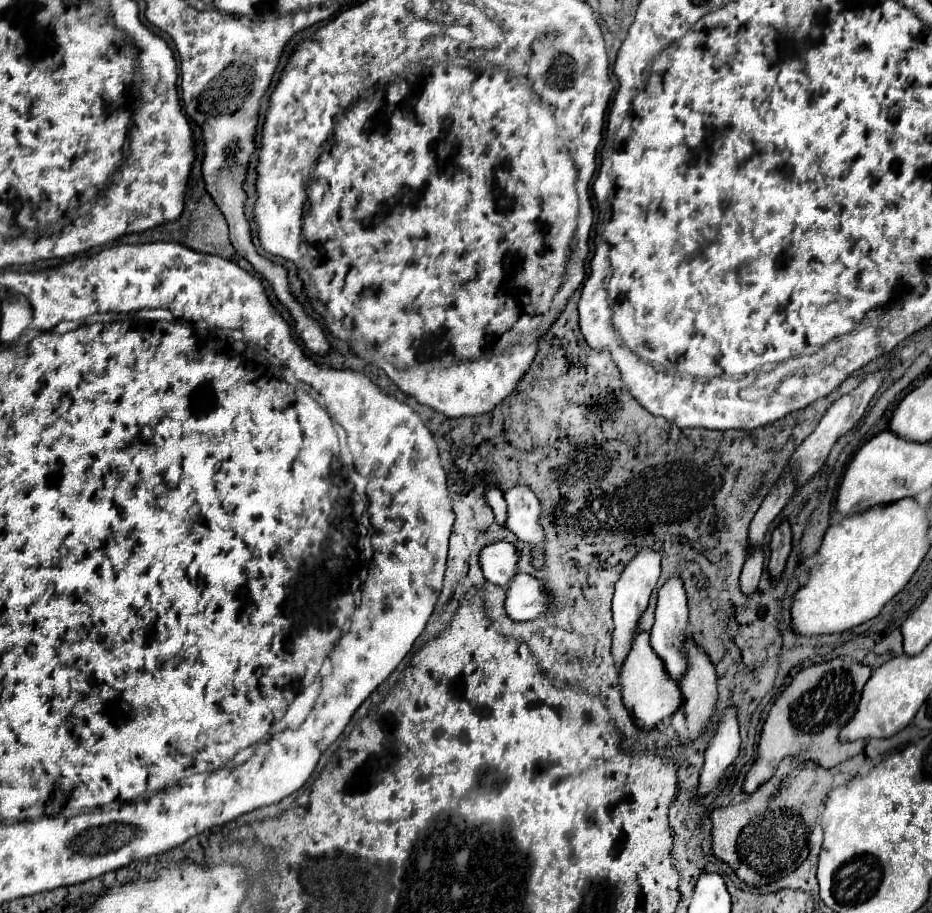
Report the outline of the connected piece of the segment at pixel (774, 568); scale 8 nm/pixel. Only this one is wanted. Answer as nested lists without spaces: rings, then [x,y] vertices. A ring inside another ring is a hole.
[[[782,522],[774,532],[772,532],[772,542],[770,542],[772,554],[768,562],[768,572],[772,580],[778,580],[786,568],[786,560],[792,550],[792,532],[788,522]]]

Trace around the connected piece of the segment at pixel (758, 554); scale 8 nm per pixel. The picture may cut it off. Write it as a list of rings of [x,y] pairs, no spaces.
[[[754,550],[746,558],[744,568],[742,568],[742,576],[740,576],[740,590],[742,590],[742,594],[750,596],[750,594],[754,594],[758,590],[758,582],[760,582],[762,570],[764,570],[762,550]]]

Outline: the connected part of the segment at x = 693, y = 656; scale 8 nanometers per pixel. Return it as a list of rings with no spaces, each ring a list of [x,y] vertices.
[[[690,640],[690,644],[686,644],[686,654],[688,654],[688,672],[686,676],[678,682],[682,688],[682,706],[678,708],[678,712],[672,716],[670,724],[678,734],[680,744],[688,744],[694,742],[696,738],[700,738],[704,734],[704,730],[708,728],[708,722],[716,710],[716,702],[718,702],[718,686],[716,686],[716,670],[710,664],[708,656]]]

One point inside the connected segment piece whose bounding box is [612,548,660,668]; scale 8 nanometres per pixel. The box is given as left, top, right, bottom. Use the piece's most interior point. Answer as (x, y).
(633, 591)

